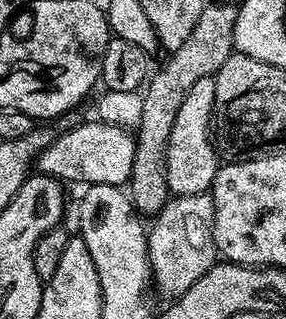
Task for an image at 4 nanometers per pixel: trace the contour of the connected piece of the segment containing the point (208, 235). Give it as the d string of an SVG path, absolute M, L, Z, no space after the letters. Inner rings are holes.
M209 193L199 195L170 196L169 202L152 218L147 229L149 239L149 272L152 284L165 299L182 297L218 260L219 254L213 242L213 216L215 207Z

